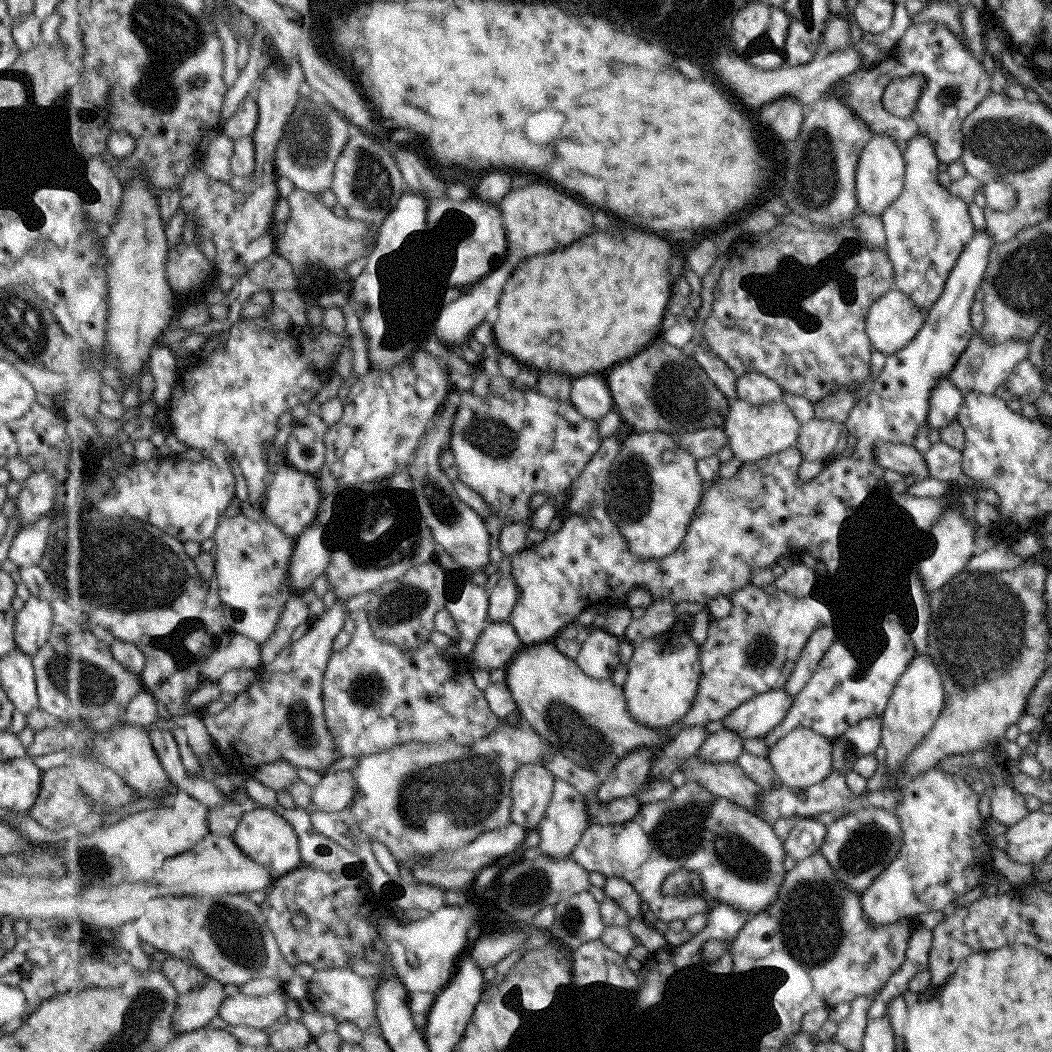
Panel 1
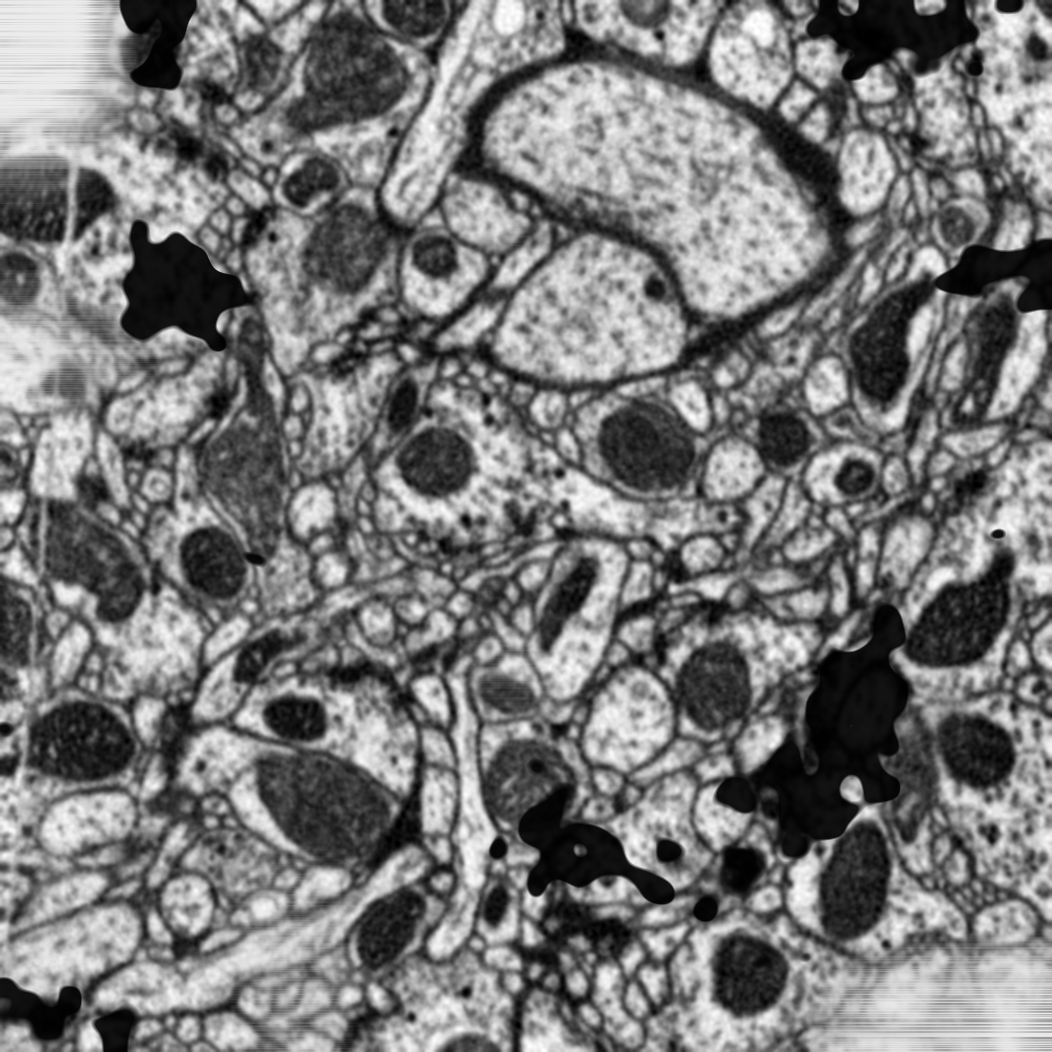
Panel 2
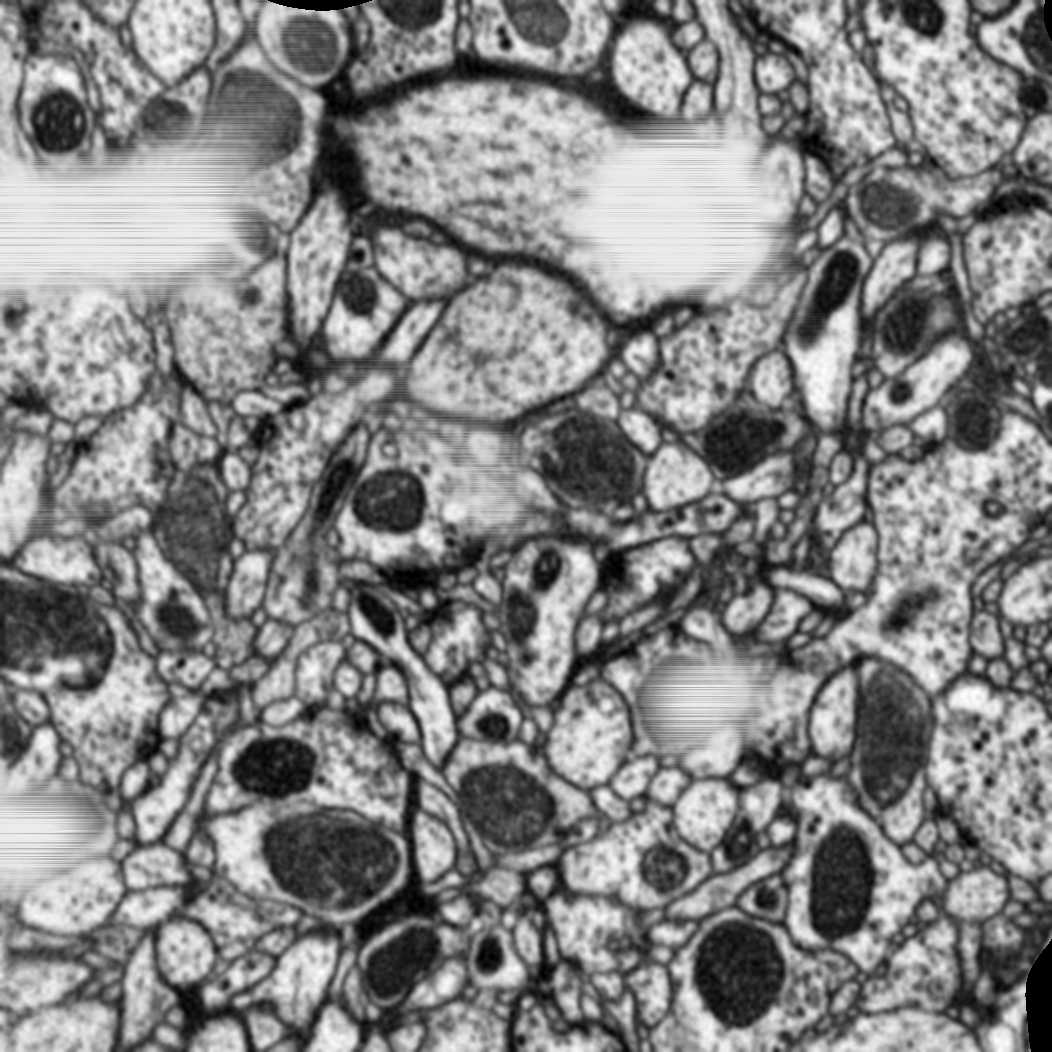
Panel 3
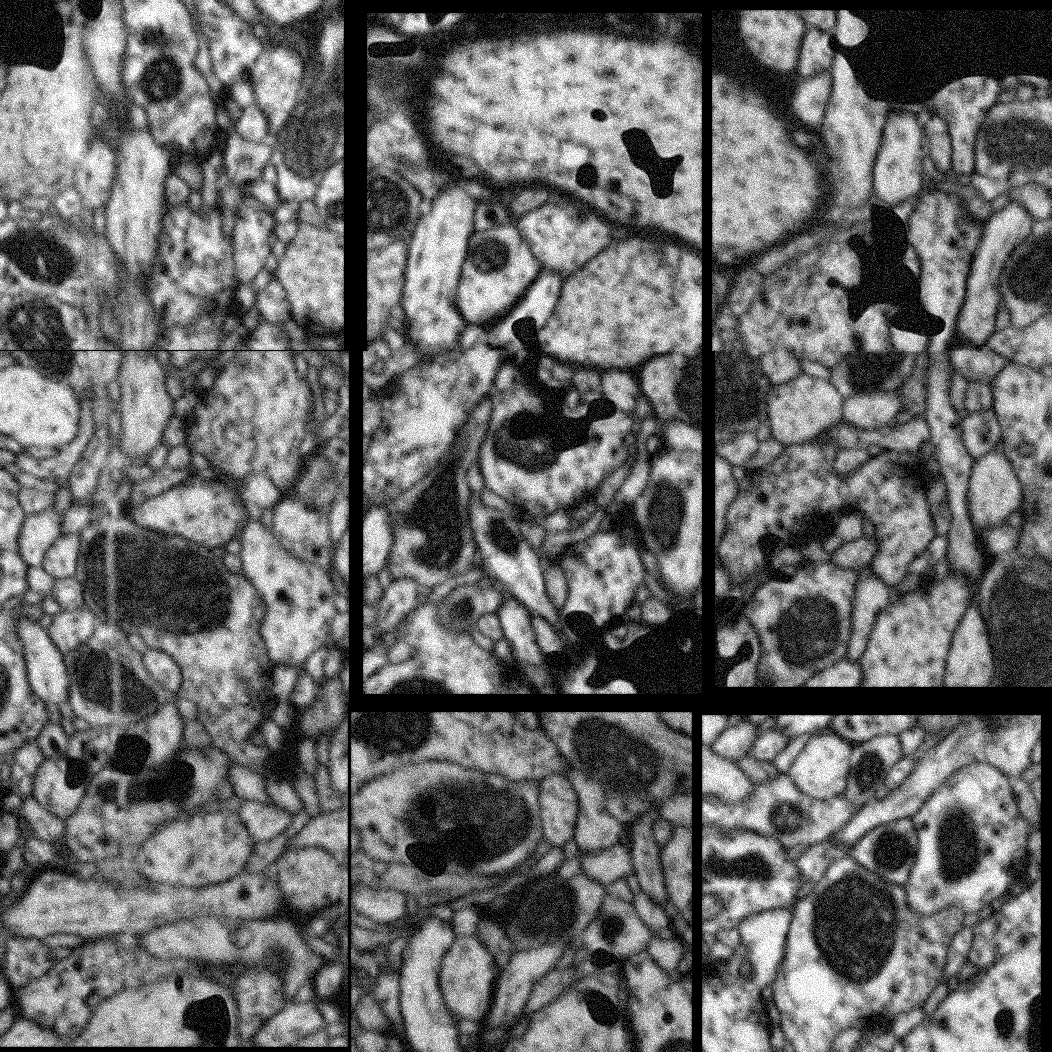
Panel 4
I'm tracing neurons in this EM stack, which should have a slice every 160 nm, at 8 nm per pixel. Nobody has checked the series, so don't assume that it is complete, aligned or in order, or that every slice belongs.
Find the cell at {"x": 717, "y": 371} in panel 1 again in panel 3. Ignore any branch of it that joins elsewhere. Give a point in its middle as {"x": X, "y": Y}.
{"x": 603, "y": 402}

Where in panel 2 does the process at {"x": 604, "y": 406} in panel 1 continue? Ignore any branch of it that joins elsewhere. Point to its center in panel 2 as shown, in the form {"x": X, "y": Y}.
{"x": 549, "y": 411}

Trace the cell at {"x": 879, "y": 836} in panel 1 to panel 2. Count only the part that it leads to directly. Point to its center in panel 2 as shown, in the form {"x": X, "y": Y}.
{"x": 767, "y": 900}

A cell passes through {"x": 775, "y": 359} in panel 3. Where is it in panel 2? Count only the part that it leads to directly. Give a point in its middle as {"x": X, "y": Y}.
{"x": 826, "y": 387}

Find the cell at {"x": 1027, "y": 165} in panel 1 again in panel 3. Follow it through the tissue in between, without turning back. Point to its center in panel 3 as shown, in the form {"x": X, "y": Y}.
{"x": 887, "y": 205}

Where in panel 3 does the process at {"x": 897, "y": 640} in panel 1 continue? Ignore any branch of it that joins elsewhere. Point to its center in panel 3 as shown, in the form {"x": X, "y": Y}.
{"x": 934, "y": 538}

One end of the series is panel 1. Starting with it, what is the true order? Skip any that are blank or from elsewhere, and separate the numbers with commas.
1, 4, 3, 2

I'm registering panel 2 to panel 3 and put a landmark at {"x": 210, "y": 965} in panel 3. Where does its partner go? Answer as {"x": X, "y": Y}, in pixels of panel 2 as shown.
{"x": 218, "y": 909}

